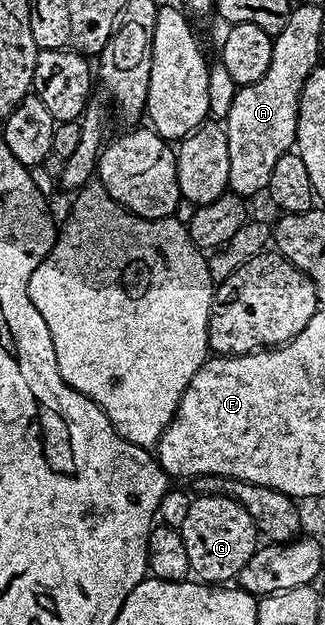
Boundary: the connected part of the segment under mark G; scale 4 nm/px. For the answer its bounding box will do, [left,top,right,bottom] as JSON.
[179,494,258,584]

